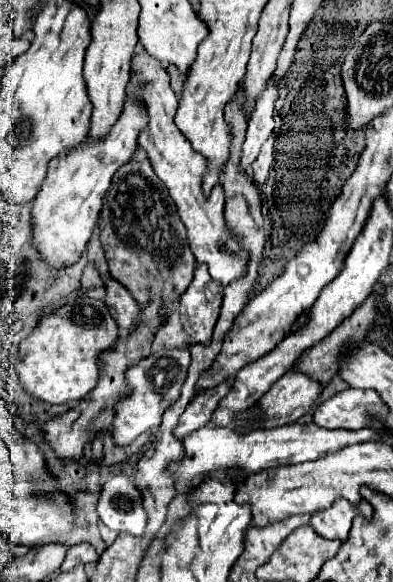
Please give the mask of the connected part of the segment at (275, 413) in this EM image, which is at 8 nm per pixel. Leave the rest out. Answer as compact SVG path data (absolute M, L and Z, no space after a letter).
M297 369L287 371L257 403L265 413L261 427L271 429L295 423L319 399L321 389L323 385L307 373Z

